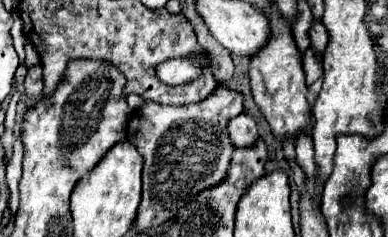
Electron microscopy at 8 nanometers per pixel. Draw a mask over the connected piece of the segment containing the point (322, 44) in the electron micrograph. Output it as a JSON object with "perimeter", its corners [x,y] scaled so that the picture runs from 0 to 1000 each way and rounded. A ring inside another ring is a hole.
{"perimeter":[[[809,84],[804,118],[799,118],[799,169],[804,169],[804,203],[820,228],[830,228],[835,203],[840,203],[840,177],[845,177],[845,135],[840,135],[840,118],[835,118],[830,93],[814,93]]]}

